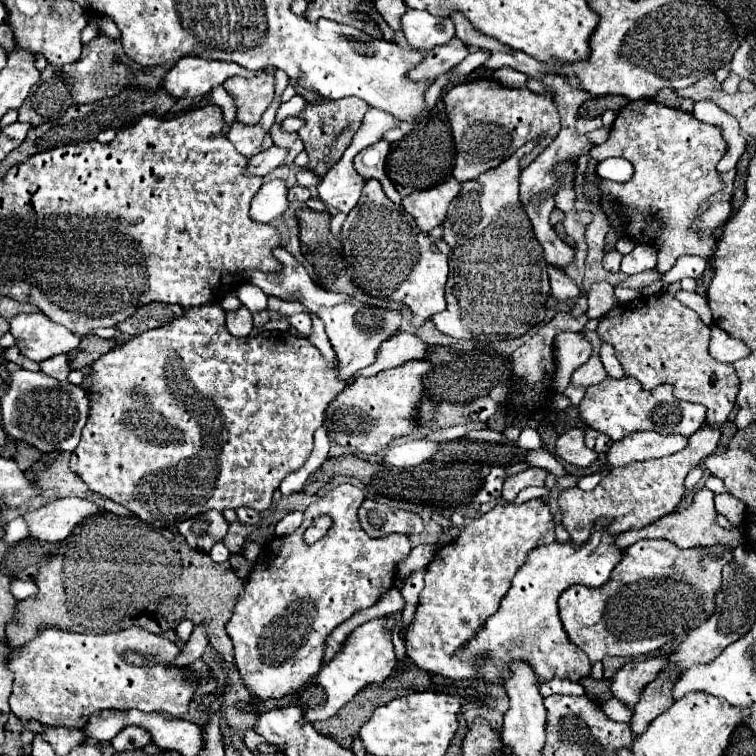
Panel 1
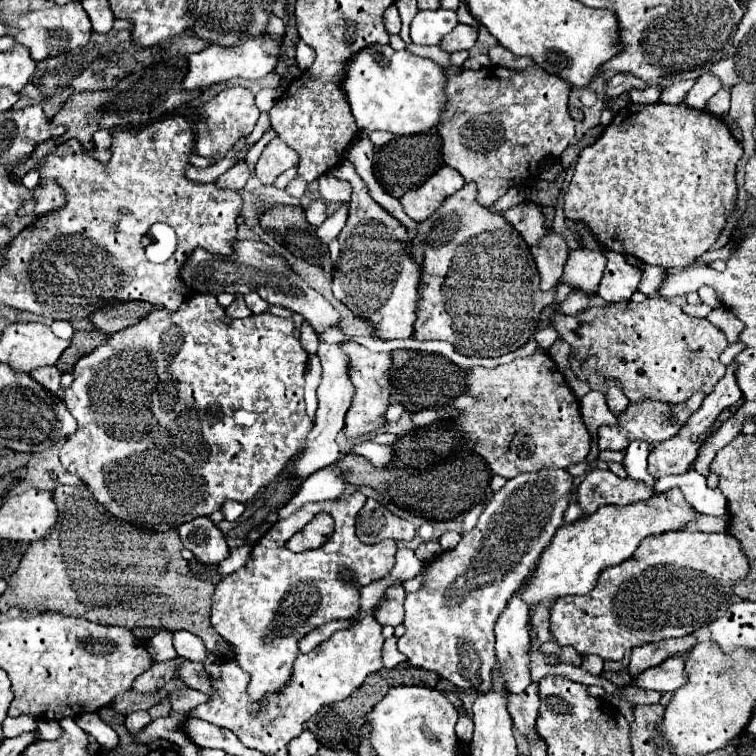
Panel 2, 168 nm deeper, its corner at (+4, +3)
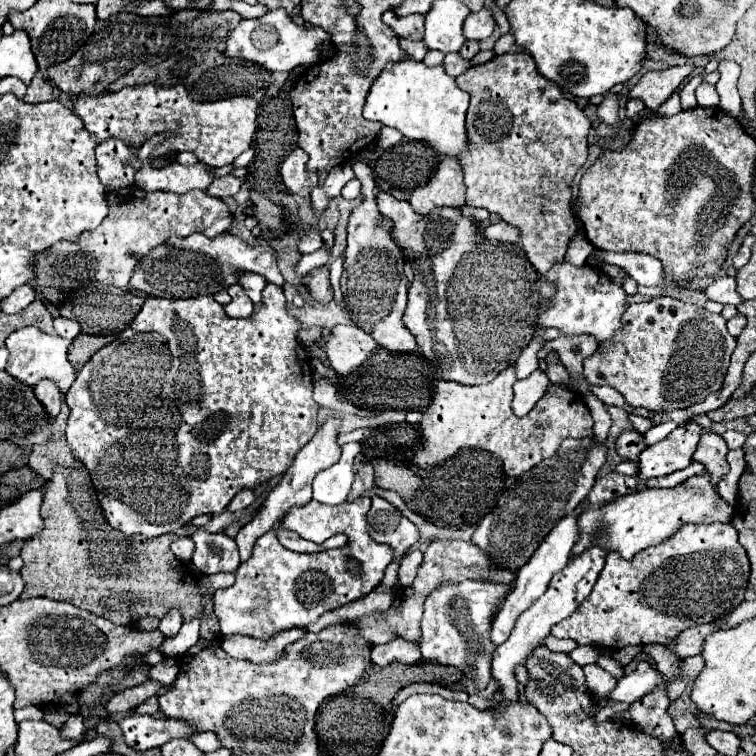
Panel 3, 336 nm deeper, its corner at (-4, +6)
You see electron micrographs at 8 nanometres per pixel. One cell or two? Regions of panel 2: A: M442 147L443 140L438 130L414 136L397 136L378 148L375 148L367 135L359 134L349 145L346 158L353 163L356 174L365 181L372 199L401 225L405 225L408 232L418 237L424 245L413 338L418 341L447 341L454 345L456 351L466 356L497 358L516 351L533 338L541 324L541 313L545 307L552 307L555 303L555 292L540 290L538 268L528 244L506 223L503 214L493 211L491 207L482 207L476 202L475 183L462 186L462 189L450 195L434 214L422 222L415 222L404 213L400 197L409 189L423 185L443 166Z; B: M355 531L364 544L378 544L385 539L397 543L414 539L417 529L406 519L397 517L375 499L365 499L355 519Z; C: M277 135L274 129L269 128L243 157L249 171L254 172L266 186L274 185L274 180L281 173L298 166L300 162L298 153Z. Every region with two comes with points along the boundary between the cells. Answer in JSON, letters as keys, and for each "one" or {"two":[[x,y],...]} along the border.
{"A":{"two":[[375,148],[372,163],[373,175],[377,182],[398,200]]},"B":"one","C":{"two":[[276,136],[261,151],[255,163],[254,171]]}}

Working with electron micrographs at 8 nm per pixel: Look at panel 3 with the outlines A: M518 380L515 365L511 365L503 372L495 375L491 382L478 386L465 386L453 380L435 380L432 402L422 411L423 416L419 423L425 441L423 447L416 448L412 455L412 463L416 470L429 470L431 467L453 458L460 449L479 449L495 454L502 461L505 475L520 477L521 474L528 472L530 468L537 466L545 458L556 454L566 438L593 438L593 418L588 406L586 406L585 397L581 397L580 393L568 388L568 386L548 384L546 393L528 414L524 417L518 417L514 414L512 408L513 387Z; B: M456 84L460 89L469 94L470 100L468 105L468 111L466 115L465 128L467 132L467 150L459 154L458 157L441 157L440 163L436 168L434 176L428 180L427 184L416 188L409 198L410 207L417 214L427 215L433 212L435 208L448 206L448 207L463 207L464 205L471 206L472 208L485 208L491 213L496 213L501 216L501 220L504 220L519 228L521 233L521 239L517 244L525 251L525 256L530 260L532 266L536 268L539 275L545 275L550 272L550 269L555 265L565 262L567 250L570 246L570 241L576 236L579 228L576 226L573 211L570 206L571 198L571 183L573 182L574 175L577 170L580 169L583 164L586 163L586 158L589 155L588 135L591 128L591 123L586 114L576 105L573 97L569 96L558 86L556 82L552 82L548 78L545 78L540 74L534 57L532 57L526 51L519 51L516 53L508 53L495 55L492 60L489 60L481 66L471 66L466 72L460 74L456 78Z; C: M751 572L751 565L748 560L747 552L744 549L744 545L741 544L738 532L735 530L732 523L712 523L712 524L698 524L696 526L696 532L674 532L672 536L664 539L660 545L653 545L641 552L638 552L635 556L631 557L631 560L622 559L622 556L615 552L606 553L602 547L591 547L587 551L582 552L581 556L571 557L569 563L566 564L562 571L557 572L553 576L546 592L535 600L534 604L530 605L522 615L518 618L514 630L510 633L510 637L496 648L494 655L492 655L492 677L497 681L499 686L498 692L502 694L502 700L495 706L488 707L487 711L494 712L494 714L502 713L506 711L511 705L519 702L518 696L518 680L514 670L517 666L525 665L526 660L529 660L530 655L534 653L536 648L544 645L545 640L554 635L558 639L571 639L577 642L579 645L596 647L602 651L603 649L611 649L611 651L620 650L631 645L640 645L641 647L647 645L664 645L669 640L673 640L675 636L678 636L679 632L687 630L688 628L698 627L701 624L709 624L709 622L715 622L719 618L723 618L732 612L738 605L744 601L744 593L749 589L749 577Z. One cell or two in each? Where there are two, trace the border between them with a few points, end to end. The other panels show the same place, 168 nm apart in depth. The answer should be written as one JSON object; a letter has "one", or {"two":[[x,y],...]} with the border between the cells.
{"A":"one","B":{"two":[[457,157],[466,188],[465,204]]},"C":{"two":[[607,553],[603,566],[589,593],[572,613],[560,619],[550,629],[551,634]]}}

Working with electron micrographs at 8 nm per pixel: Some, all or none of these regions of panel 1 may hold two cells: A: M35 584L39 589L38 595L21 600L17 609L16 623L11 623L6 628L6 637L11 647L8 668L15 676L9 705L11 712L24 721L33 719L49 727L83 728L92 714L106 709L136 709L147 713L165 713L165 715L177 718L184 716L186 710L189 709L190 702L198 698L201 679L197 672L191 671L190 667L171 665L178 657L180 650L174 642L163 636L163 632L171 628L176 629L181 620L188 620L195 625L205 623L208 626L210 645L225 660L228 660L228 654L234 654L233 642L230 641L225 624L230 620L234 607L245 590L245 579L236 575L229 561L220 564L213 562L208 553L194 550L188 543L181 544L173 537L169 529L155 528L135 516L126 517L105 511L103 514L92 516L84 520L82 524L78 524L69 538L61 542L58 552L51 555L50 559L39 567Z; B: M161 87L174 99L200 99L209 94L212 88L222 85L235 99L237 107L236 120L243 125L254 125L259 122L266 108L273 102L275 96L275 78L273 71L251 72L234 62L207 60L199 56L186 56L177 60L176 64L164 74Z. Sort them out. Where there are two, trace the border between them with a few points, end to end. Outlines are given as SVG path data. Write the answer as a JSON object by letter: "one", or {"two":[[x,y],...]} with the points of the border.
{"A":{"two":[[162,634],[139,625],[96,634],[45,626],[21,648],[11,649]]},"B":{"two":[[256,72],[250,76],[230,76],[223,83]]}}

